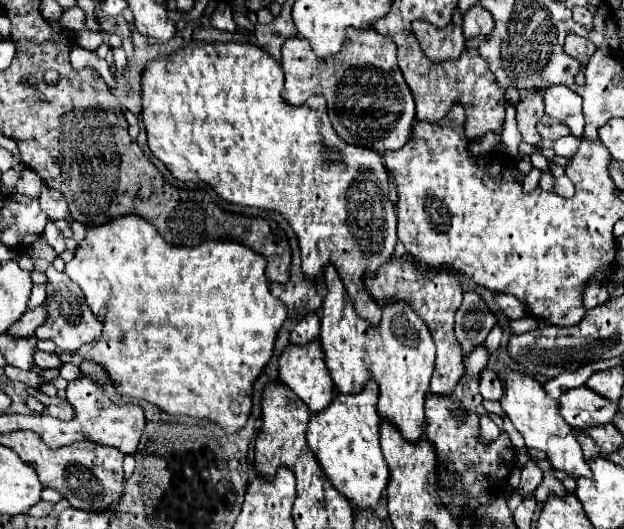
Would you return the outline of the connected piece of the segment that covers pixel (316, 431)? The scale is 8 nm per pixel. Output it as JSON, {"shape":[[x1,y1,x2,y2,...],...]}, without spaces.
{"shape":[[370,379,362,393,336,393,334,401,310,417,308,423,308,445,314,451,324,473,338,491,352,501,354,507,372,507,380,499,382,491,388,485,388,465,380,451,378,425,380,415,376,409,378,403,378,385]]}

